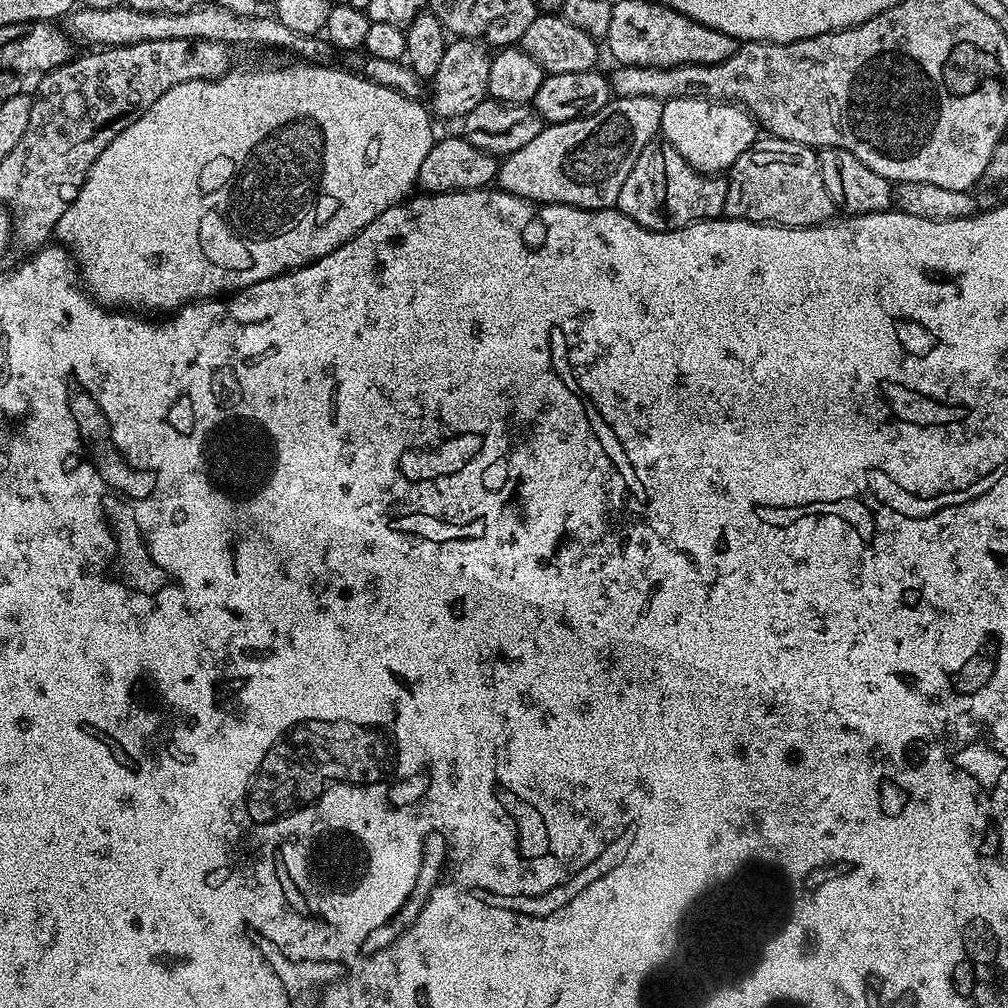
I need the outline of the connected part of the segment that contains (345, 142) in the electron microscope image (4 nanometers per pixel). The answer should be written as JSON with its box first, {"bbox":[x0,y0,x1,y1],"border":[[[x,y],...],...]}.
{"bbox":[54,63,434,314],"border":[[[296,63],[298,64],[294,65],[293,68],[272,68],[269,72],[233,70],[218,80],[182,82],[178,86],[166,90],[166,94],[162,94],[162,98],[158,98],[158,102],[154,102],[154,106],[150,106],[150,110],[146,110],[146,114],[142,114],[142,118],[138,118],[130,126],[126,126],[126,130],[122,130],[122,134],[118,134],[118,138],[114,138],[114,142],[110,142],[110,146],[106,146],[106,150],[102,150],[102,154],[98,154],[98,162],[94,162],[94,166],[90,166],[90,174],[82,186],[82,190],[78,190],[78,198],[74,198],[74,202],[68,207],[66,214],[62,214],[54,233],[55,239],[61,245],[67,246],[78,261],[78,272],[82,277],[83,287],[87,289],[97,304],[102,304],[109,310],[144,310],[140,308],[149,308],[152,312],[160,311],[156,313],[168,314],[177,308],[184,307],[185,304],[191,304],[198,300],[220,298],[225,294],[240,292],[258,282],[280,276],[283,272],[291,272],[294,268],[305,268],[318,258],[338,250],[338,246],[342,246],[350,238],[358,235],[370,222],[374,222],[374,218],[378,218],[378,214],[382,214],[386,210],[390,210],[395,204],[401,203],[413,191],[411,188],[414,188],[416,184],[418,170],[422,170],[422,161],[426,159],[426,154],[430,154],[434,143],[434,135],[432,136],[433,117],[430,115],[429,109],[425,105],[424,109],[419,104],[419,99],[404,96],[386,86],[378,86],[372,80],[365,80],[363,75],[356,73],[355,76],[352,72],[343,72],[342,69],[336,68],[337,66],[324,67],[316,63]]]}

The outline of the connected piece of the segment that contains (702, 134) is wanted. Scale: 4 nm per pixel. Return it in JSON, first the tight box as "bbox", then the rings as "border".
{"bbox":[660,96,758,175],"border":[[[693,96],[663,103],[660,132],[695,169],[707,175],[727,171],[758,138],[756,122],[739,105]]]}

